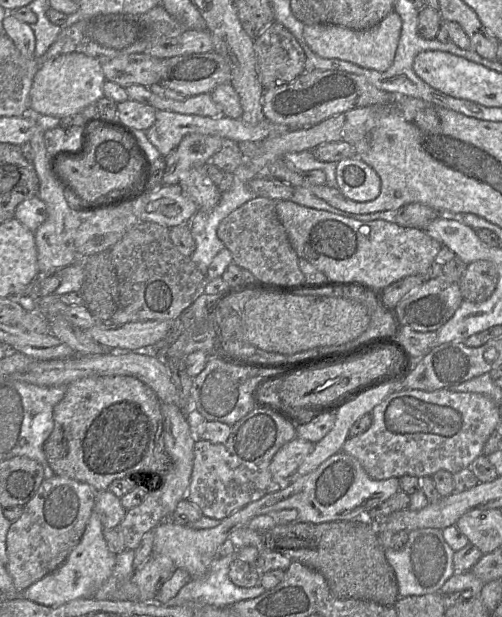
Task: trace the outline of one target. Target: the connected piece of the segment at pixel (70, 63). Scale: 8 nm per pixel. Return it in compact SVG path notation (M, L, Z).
M81 53L59 56L44 63L37 71L30 91L30 112L59 119L80 113L103 97L102 87L105 81L102 65L92 57Z

